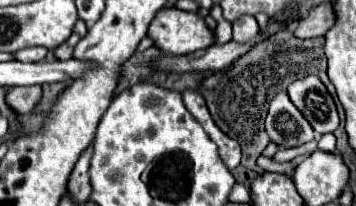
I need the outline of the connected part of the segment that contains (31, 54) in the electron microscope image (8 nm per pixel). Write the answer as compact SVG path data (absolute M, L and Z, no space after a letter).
M32 46L32 48L24 48L16 52L16 60L20 62L40 62L48 56L50 52L44 46Z

